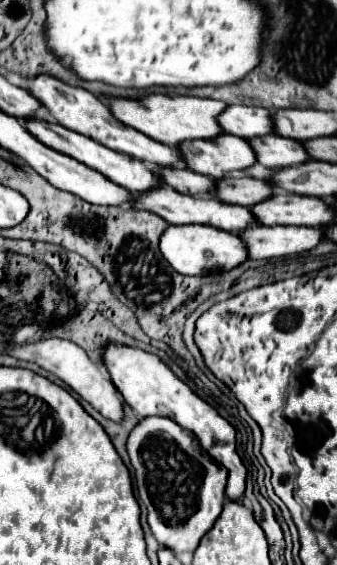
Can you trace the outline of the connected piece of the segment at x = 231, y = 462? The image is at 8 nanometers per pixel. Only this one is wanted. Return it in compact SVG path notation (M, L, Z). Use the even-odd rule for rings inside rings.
M109 345L105 349L105 365L115 387L125 397L125 403L139 413L141 417L169 417L183 429L197 435L201 447L229 471L227 481L227 499L239 501L245 495L245 465L241 463L235 447L235 429L203 399L199 399L181 379L173 375L173 371L161 363L159 357L145 353L141 349L125 347L125 345Z

